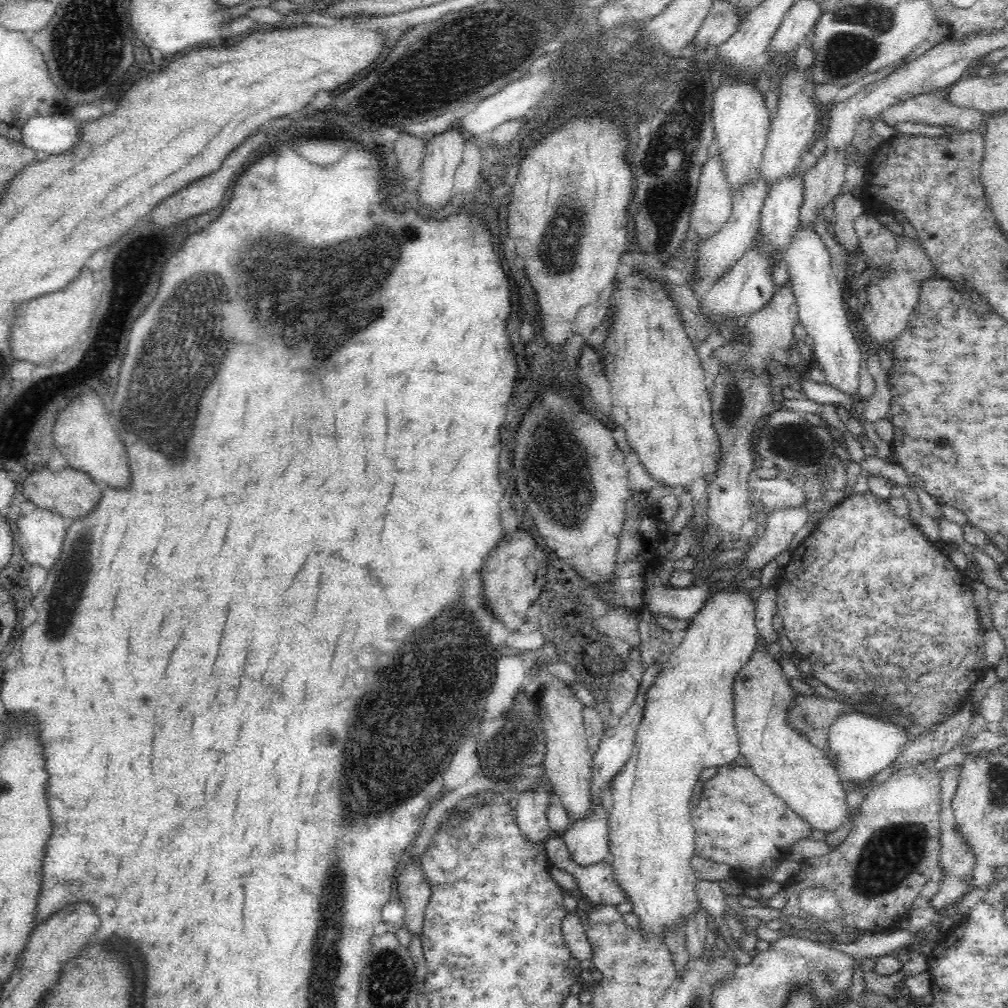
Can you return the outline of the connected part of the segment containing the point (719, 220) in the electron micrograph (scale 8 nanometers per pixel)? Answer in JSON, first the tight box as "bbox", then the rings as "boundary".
{"bbox":[690,149,732,238],"boundary":[[[714,149],[702,167],[694,208],[690,215],[690,226],[699,238],[709,238],[730,218],[732,195],[730,185],[724,179],[720,155]]]}

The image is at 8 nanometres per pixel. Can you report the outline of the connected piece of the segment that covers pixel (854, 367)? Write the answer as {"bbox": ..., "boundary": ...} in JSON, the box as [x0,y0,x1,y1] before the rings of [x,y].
{"bbox":[784,228,865,406],"boundary":[[[796,228],[793,237],[790,239],[788,248],[784,255],[786,264],[788,265],[789,281],[792,285],[792,290],[796,295],[798,303],[798,315],[800,315],[800,323],[806,328],[808,336],[814,339],[814,356],[818,365],[825,373],[825,384],[838,389],[848,395],[861,406],[864,398],[859,394],[860,388],[860,361],[864,358],[865,346],[856,342],[850,329],[850,321],[852,320],[848,308],[844,308],[846,298],[842,295],[842,284],[832,271],[830,265],[830,256],[828,250],[820,236],[814,229],[798,229]]]}

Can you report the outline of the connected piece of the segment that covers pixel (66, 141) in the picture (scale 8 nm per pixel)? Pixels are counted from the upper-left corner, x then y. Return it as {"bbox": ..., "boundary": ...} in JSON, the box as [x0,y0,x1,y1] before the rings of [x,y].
{"bbox":[21,111,80,156],"boundary":[[[69,111],[54,115],[30,117],[21,126],[21,142],[41,156],[69,151],[80,138],[79,123]]]}

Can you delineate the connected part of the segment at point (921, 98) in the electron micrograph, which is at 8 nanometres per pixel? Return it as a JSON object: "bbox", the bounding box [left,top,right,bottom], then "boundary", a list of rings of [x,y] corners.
{"bbox":[880,89,987,132],"boundary":[[[936,89],[928,94],[918,95],[908,100],[900,101],[889,106],[880,113],[882,121],[895,128],[900,123],[914,123],[924,125],[945,125],[964,132],[983,132],[987,116],[974,108],[960,108],[946,99],[946,89]]]}

